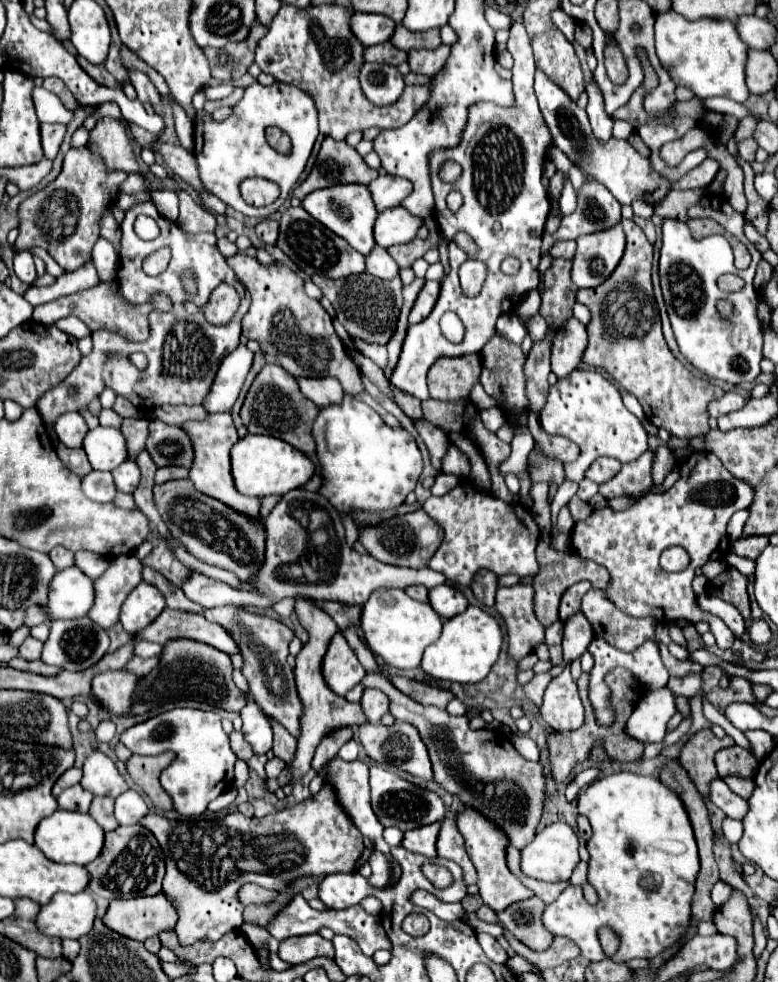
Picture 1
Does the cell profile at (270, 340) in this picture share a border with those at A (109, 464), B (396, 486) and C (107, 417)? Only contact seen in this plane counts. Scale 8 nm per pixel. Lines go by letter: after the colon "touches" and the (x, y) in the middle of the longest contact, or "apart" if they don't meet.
A: apart
B: touches (352, 395)
C: apart

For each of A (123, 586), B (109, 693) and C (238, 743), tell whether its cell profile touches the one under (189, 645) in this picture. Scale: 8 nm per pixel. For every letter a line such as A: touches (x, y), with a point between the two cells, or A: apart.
A: apart
B: touches (131, 697)
C: apart

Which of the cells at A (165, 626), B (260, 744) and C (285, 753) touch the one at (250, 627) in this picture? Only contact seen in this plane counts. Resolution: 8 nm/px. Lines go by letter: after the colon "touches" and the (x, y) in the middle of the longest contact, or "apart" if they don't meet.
A: touches (226, 629)
B: touches (259, 706)
C: touches (283, 726)

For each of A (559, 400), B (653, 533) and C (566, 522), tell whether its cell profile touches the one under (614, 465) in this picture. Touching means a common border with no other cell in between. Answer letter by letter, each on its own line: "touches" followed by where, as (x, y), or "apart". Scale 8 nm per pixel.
A: touches (602, 456)
B: apart
C: apart

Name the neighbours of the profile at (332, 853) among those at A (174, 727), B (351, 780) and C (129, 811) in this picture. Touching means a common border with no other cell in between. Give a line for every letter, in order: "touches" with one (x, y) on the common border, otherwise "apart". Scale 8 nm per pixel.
A: touches (192, 818)
B: touches (349, 815)
C: touches (143, 816)

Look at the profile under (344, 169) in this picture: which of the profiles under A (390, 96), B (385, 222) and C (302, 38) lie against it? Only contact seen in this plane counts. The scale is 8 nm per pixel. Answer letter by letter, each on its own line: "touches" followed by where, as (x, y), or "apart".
A: apart
B: apart
C: touches (334, 138)

